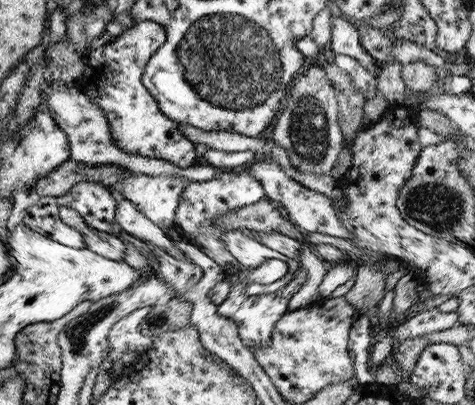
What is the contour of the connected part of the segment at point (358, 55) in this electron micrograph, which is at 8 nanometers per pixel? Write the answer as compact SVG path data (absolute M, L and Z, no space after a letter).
M343 17L331 19L331 42L336 54L345 54L354 58L369 72L376 76L381 72L383 66L371 54L367 53L361 45L361 37L355 25L347 22Z

